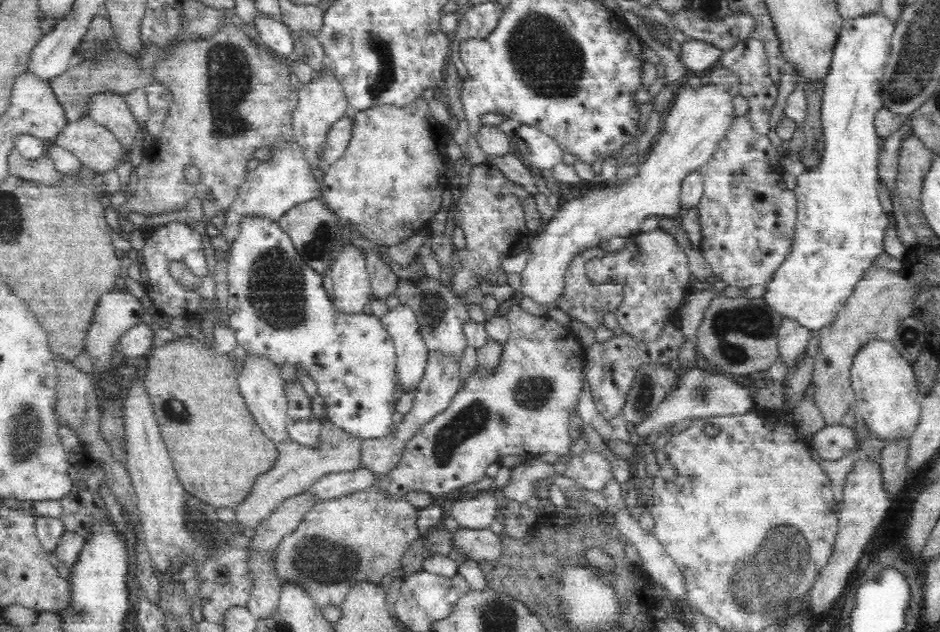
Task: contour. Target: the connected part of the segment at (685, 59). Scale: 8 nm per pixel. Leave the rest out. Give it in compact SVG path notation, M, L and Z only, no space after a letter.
M686 39L680 43L680 52L678 52L678 60L687 69L702 71L710 67L712 62L721 58L720 50L716 47L696 39Z

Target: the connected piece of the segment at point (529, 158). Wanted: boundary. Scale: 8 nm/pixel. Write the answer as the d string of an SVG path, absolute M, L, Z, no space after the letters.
M521 123L510 138L525 162L534 164L546 173L558 160L562 159L563 150L546 132L539 128Z

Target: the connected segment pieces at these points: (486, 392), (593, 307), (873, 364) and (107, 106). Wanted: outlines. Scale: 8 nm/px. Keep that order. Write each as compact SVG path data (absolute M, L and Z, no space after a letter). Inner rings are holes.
M519 297L512 302L506 317L510 325L508 339L504 342L498 363L493 367L480 365L474 368L462 386L442 412L435 414L420 426L416 434L404 442L404 448L398 466L379 482L392 494L405 494L410 488L441 495L458 489L467 483L482 480L484 470L499 461L503 456L514 456L526 462L544 454L567 454L569 440L567 423L572 410L578 403L580 379L582 376L582 349L564 341L563 327L546 315L536 316L519 304Z
M596 246L593 249L575 256L568 265L566 273L562 276L561 293L551 304L552 307L562 310L564 314L568 314L572 322L578 321L585 326L592 326L594 322L602 322L602 316L604 316L606 312L600 312L600 310L613 312L615 308L620 306L623 297L623 287L617 284L594 281L587 271L587 262L600 258L600 256L604 256L605 253L606 251ZM596 314L600 314L600 320L596 320Z
M877 337L876 339L869 339L865 344L862 344L862 347L852 358L848 371L851 389L855 397L854 410L874 432L892 439L900 436L900 434L914 431L920 414L921 395L917 388L915 372L911 363L902 356L891 340Z
M112 93L96 95L92 98L90 105L88 113L112 131L125 152L130 151L132 146L138 142L136 140L138 123L125 104L123 97Z

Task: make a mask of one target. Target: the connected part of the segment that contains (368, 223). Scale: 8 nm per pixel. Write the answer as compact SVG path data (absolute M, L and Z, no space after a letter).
M422 92L414 94L408 102L404 104L392 104L391 102L378 102L374 106L368 106L368 108L360 108L351 111L350 117L350 139L342 152L342 156L333 162L320 177L321 196L322 201L334 211L342 220L347 223L352 223L358 230L366 235L377 246L386 246L386 248L392 248L392 246L400 246L404 244L409 237L414 234L419 234L428 231L430 227L430 218L434 218L434 214L440 211L442 193L447 188L447 177L445 176L446 165L448 162L448 155L446 155L445 144L448 140L446 136L445 125L440 123L436 116L432 113L426 98L422 95Z

